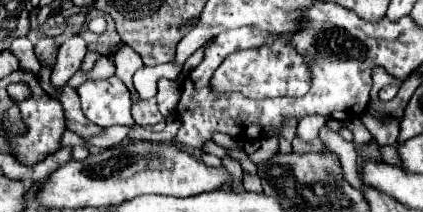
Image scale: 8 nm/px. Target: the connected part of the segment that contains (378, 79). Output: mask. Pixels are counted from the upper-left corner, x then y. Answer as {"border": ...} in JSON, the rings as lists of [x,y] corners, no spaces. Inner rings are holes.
{"border":[[[379,67],[379,69],[375,69],[375,73],[373,73],[371,101],[375,101],[375,99],[377,99],[377,93],[379,93],[379,89],[381,89],[381,87],[385,87],[385,85],[391,85],[391,83],[403,83],[403,81],[397,81],[397,79],[395,79],[395,77],[391,77],[389,73],[385,73],[381,67]]]}

